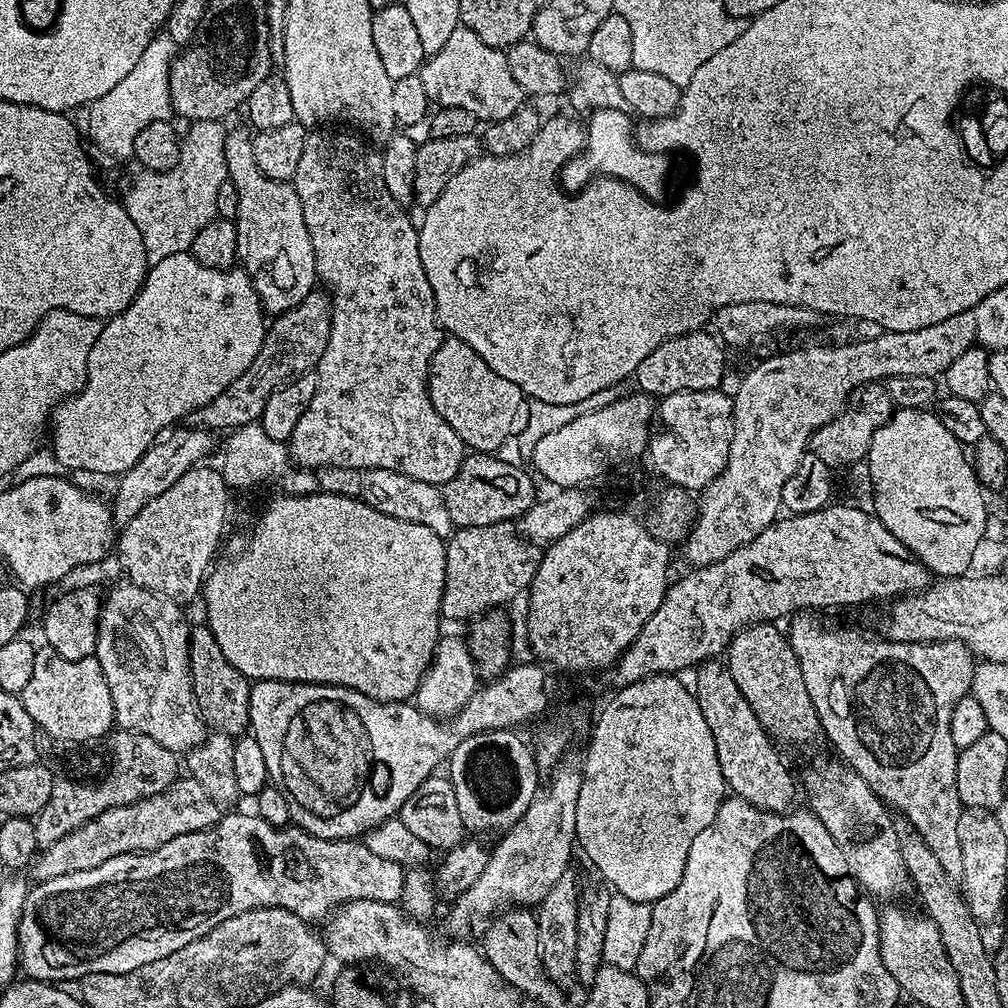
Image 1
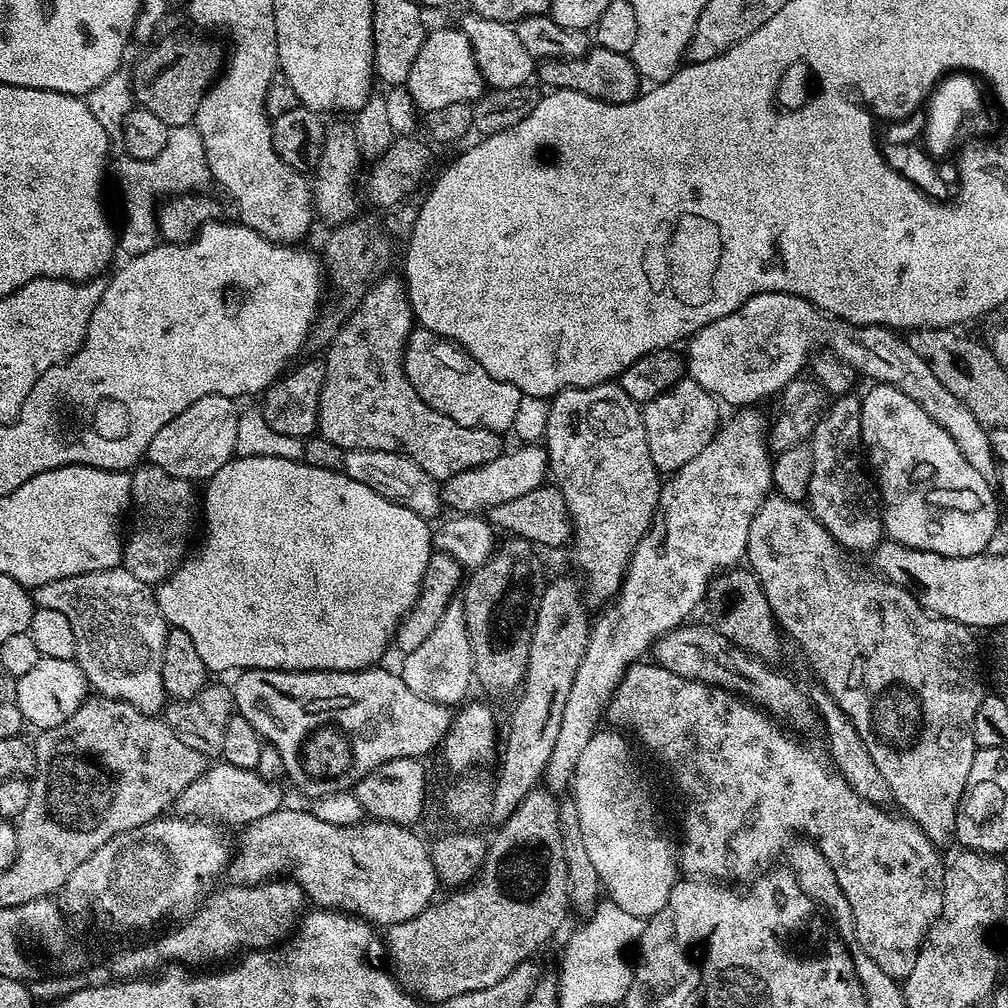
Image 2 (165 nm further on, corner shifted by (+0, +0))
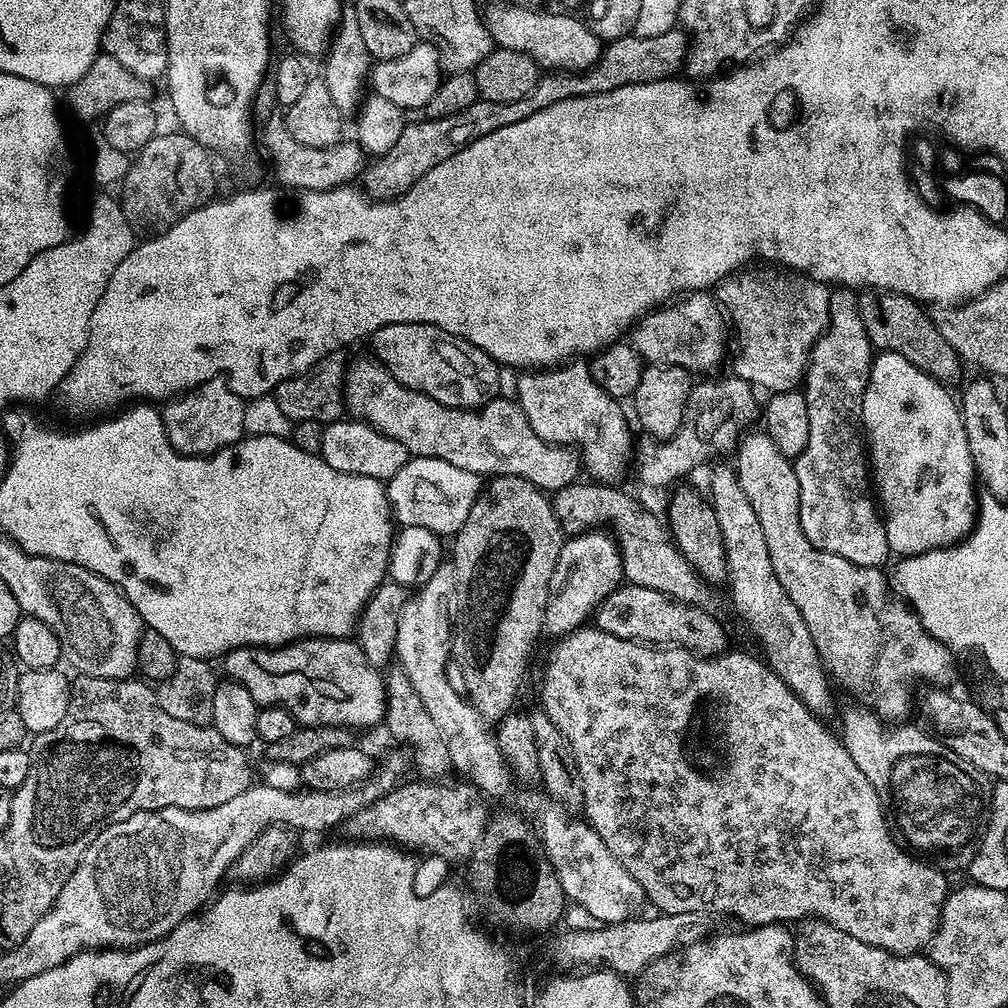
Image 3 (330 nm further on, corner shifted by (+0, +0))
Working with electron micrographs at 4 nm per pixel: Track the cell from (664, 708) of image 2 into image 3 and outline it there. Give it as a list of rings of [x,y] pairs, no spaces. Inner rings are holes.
[[[595,626],[577,628],[575,632],[561,635],[555,642],[557,644],[548,652],[548,661],[544,664],[544,677],[540,680],[540,700],[544,703],[541,704],[542,711],[548,715],[550,722],[554,722],[554,726],[558,726],[558,730],[562,730],[562,734],[566,734],[566,739],[570,742],[570,750],[574,750],[578,774],[582,774],[583,819],[588,827],[594,829],[598,834],[598,838],[602,838],[602,842],[606,842],[606,850],[610,850],[610,854],[614,854],[614,858],[618,858],[618,862],[622,862],[622,866],[626,866],[626,870],[630,870],[630,874],[638,882],[638,886],[642,886],[647,903],[649,905],[656,904],[655,911],[657,913],[673,916],[674,914],[686,914],[687,912],[699,912],[701,914],[725,912],[728,916],[737,916],[738,919],[745,920],[745,925],[748,926],[784,924],[789,922],[788,920],[803,922],[809,918],[815,918],[838,926],[838,930],[846,930],[854,938],[858,938],[858,942],[866,942],[875,948],[893,952],[895,956],[910,956],[919,953],[923,949],[920,947],[923,944],[925,947],[931,941],[932,935],[936,933],[940,923],[940,910],[944,899],[948,897],[950,891],[950,883],[948,884],[947,878],[934,865],[927,864],[927,862],[932,862],[913,854],[903,843],[898,842],[889,821],[886,819],[886,805],[881,800],[880,795],[874,790],[874,786],[870,786],[870,778],[866,778],[866,774],[862,774],[862,770],[858,770],[858,766],[854,766],[854,758],[850,758],[850,754],[844,749],[843,743],[833,733],[832,737],[824,729],[824,724],[820,721],[823,719],[817,713],[808,709],[788,689],[786,682],[782,682],[782,678],[778,678],[776,671],[768,667],[767,663],[759,655],[756,655],[756,657],[751,656],[748,652],[732,652],[733,650],[728,650],[719,656],[697,656],[695,652],[687,648],[640,644],[637,640],[614,638],[614,634],[606,634]]]

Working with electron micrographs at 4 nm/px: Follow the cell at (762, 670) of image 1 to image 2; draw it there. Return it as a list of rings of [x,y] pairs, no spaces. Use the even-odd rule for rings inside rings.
[[[737,566],[734,568],[727,569],[720,573],[718,576],[713,576],[712,581],[708,583],[708,594],[706,597],[706,609],[708,608],[708,612],[712,615],[711,623],[714,625],[717,632],[721,632],[723,636],[726,638],[730,638],[730,642],[734,642],[739,648],[745,648],[751,656],[756,656],[759,660],[765,662],[772,662],[772,659],[775,658],[776,655],[780,652],[780,636],[782,640],[782,632],[776,623],[776,619],[772,617],[772,611],[770,610],[770,602],[766,602],[766,594],[762,590],[762,586],[758,582],[758,578],[754,573],[752,573],[747,567]]]

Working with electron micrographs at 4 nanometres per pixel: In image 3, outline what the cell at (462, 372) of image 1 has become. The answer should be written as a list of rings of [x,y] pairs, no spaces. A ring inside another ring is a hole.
[[[391,324],[382,326],[371,336],[370,344],[374,351],[375,359],[383,364],[384,369],[392,375],[402,386],[410,390],[419,390],[434,402],[442,402],[451,408],[467,408],[478,410],[483,404],[489,404],[497,399],[498,374],[501,365],[491,360],[478,346],[450,334],[433,324]]]

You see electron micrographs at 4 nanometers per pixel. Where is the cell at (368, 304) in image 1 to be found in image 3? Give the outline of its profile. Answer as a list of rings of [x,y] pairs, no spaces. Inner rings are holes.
[[[375,358],[349,363],[344,374],[344,406],[349,417],[363,420],[394,442],[402,442],[412,456],[442,458],[450,466],[476,472],[482,478],[517,476],[545,493],[555,494],[559,488],[577,483],[576,475],[582,472],[579,455],[571,447],[547,444],[538,438],[515,400],[497,398],[478,411],[451,408],[402,386]]]

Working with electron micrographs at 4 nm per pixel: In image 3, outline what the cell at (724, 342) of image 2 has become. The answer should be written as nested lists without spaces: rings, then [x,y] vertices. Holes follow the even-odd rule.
[[[707,291],[689,292],[636,321],[630,332],[630,343],[641,360],[649,365],[673,364],[690,374],[712,374],[723,362],[724,351],[727,348],[729,351],[730,328],[719,303]]]

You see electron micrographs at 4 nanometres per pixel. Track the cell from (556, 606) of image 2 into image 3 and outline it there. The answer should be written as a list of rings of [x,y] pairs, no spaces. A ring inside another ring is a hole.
[[[593,530],[571,535],[565,539],[563,548],[559,551],[554,571],[550,576],[550,590],[547,592],[546,614],[544,615],[545,631],[548,634],[554,634],[553,636],[568,635],[569,632],[575,632],[577,628],[583,627],[589,621],[601,602],[624,583],[620,545],[617,544],[615,535],[611,531]]]

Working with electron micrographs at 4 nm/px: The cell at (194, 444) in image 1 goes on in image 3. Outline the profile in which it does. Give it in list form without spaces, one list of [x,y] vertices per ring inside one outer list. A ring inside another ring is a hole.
[[[223,379],[208,380],[205,384],[191,388],[189,392],[180,393],[179,396],[163,405],[164,437],[168,439],[170,446],[174,446],[176,452],[180,452],[184,456],[208,456],[219,448],[237,444],[245,435],[244,406],[245,401],[242,397],[234,394]]]

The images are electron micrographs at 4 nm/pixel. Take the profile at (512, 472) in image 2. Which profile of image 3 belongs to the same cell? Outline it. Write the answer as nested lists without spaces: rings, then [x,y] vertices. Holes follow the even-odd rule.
[[[412,456],[386,482],[388,505],[397,525],[422,527],[434,531],[441,538],[455,537],[456,532],[466,522],[470,506],[479,498],[482,491],[482,477],[476,472],[450,466],[442,458]]]

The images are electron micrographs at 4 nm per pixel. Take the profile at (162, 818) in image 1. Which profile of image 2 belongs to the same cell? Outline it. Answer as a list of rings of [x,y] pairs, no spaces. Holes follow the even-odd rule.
[[[223,762],[216,763],[213,768],[212,765],[205,767],[203,774],[194,778],[186,790],[182,790],[174,805],[175,815],[207,818],[221,825],[247,826],[258,822],[258,818],[266,818],[266,814],[274,814],[285,803],[279,783],[262,778],[254,770],[242,770],[240,766],[230,766]]]

